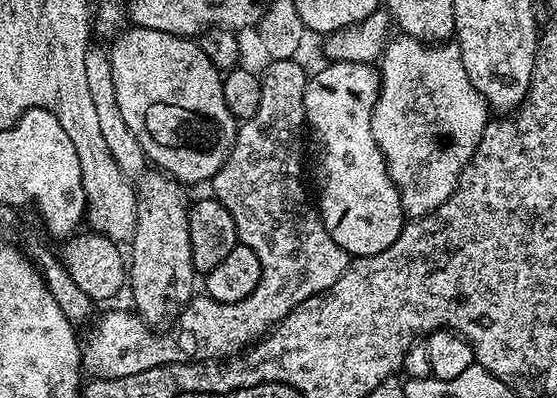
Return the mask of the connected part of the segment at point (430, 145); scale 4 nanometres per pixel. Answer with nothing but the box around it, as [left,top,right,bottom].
[372,36,490,218]

